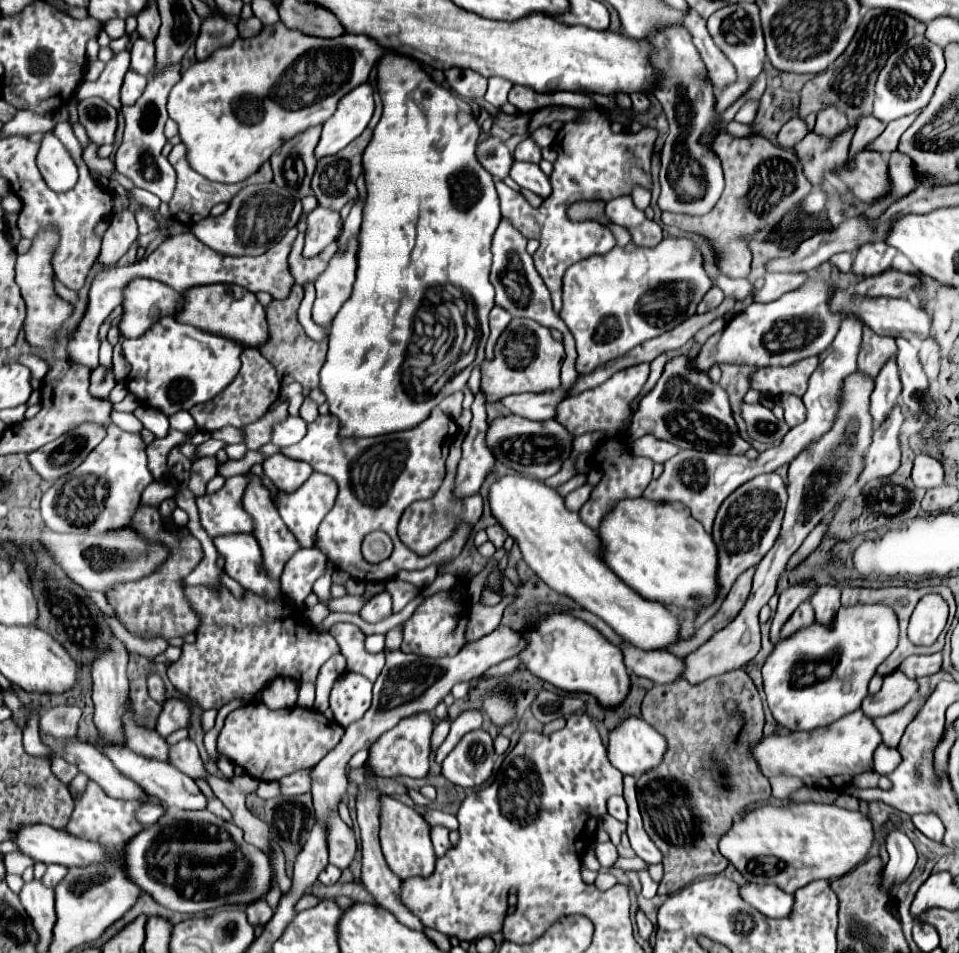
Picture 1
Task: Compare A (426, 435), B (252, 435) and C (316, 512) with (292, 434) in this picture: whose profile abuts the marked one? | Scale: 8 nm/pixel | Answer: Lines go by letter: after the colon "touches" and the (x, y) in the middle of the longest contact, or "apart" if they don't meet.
A: touches (299, 440)
B: touches (275, 424)
C: apart

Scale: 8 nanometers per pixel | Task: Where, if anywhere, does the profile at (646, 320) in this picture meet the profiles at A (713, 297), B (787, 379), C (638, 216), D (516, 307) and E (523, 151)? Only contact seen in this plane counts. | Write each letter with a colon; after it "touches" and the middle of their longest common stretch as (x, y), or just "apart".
A: touches (703, 297)
B: apart
C: touches (648, 246)
D: touches (561, 319)
E: apart

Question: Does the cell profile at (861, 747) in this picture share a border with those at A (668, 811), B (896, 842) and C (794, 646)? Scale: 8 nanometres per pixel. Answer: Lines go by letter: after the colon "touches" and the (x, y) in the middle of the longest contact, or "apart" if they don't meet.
A: touches (756, 759)
B: apart
C: touches (826, 725)

